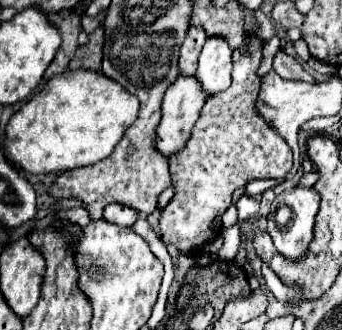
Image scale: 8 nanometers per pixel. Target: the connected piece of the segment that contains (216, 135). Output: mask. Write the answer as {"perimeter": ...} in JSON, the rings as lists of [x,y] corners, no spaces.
{"perimeter":[[[248,37],[248,47],[246,55],[234,51],[232,53],[232,85],[224,93],[216,93],[210,97],[210,101],[204,103],[200,119],[196,121],[192,129],[192,137],[186,143],[186,149],[182,153],[174,155],[170,163],[170,177],[176,187],[176,193],[172,201],[162,209],[160,215],[160,229],[162,229],[162,239],[166,245],[176,245],[180,253],[190,255],[198,249],[202,249],[208,241],[216,239],[220,233],[222,225],[222,213],[230,207],[232,203],[232,193],[238,187],[244,187],[252,179],[284,179],[288,171],[292,169],[292,153],[290,147],[278,137],[264,121],[262,117],[254,113],[254,101],[258,97],[260,89],[260,79],[256,77],[256,69],[262,59],[262,39],[258,37]]]}

